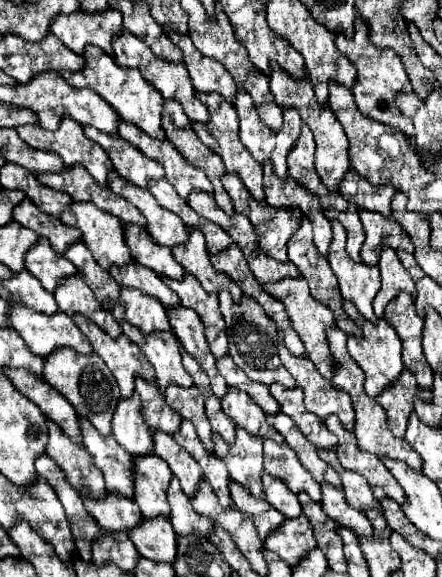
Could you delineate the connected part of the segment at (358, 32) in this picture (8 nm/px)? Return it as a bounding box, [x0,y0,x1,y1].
[335,17,413,135]

